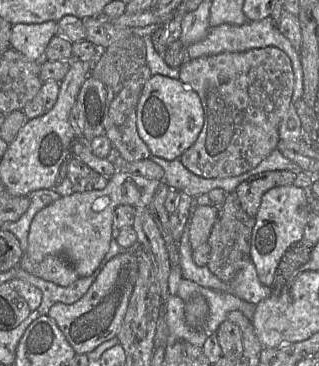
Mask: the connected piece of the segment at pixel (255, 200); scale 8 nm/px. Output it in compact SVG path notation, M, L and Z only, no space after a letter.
M291 170L261 172L240 183L234 191L243 210L250 216L256 216L263 195L270 189L292 185L296 173Z

